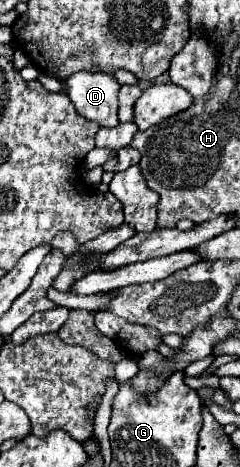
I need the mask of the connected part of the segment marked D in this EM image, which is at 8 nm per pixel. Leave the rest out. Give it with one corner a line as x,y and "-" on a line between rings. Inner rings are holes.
79,71
67,79
67,95
77,113
101,127
119,125
117,93
121,85
113,75

